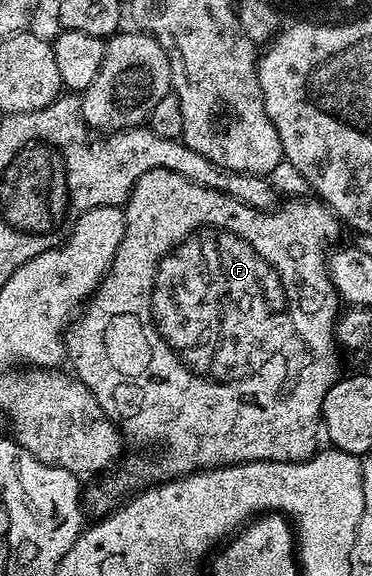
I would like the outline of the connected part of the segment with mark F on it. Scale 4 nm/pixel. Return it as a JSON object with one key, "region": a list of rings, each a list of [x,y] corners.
{"region":[[[155,168],[138,178],[128,196],[127,204],[122,208],[124,237],[114,254],[112,265],[101,280],[99,288],[83,305],[78,318],[73,319],[67,329],[66,360],[69,365],[72,363],[71,371],[76,379],[86,385],[90,394],[94,394],[98,406],[102,406],[104,413],[115,422],[125,437],[133,436],[140,444],[157,444],[160,452],[153,456],[125,455],[115,470],[101,475],[97,484],[92,484],[89,488],[87,485],[82,492],[82,504],[91,515],[93,512],[93,517],[107,516],[129,494],[165,480],[183,478],[210,468],[225,468],[228,464],[245,464],[251,460],[302,462],[316,455],[316,439],[319,436],[321,439],[322,436],[322,402],[330,386],[334,386],[342,376],[341,353],[334,335],[342,301],[336,295],[336,287],[328,276],[326,263],[326,250],[339,241],[336,239],[340,236],[342,221],[323,200],[306,199],[288,198],[284,200],[284,205],[281,203],[275,210],[261,210],[243,204],[236,197],[219,192],[216,188],[195,184],[174,170]]]}

